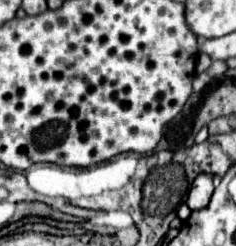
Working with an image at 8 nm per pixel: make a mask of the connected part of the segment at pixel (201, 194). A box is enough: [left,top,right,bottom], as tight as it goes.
[186,174,214,210]

